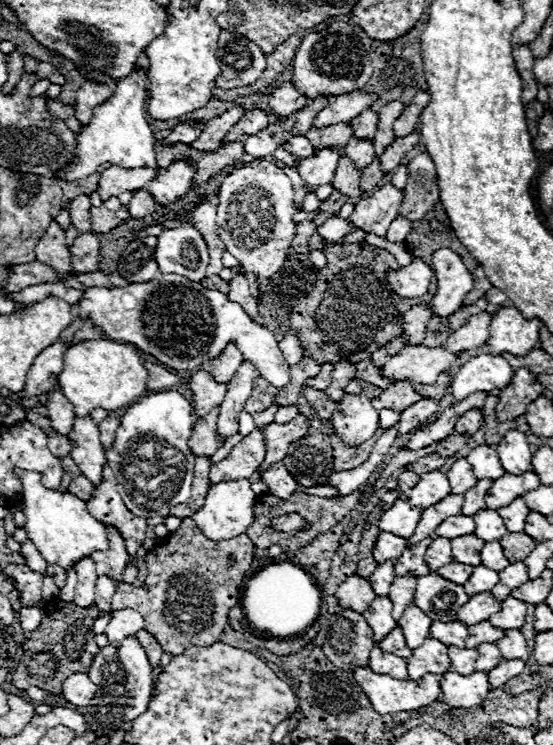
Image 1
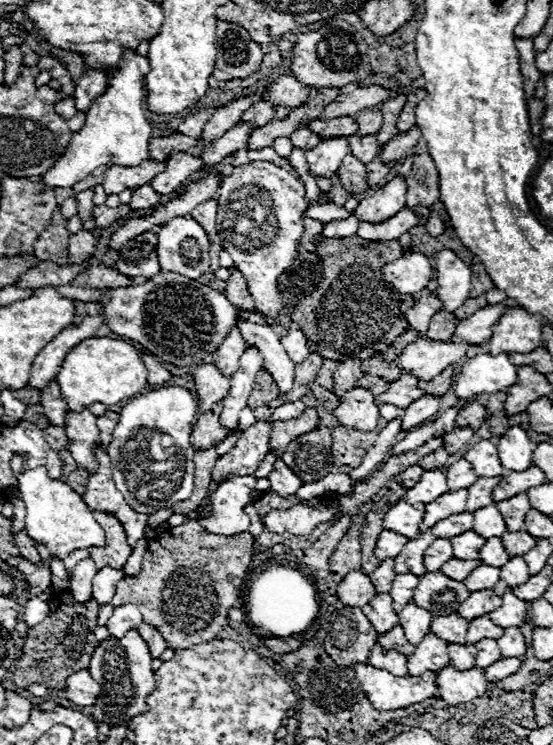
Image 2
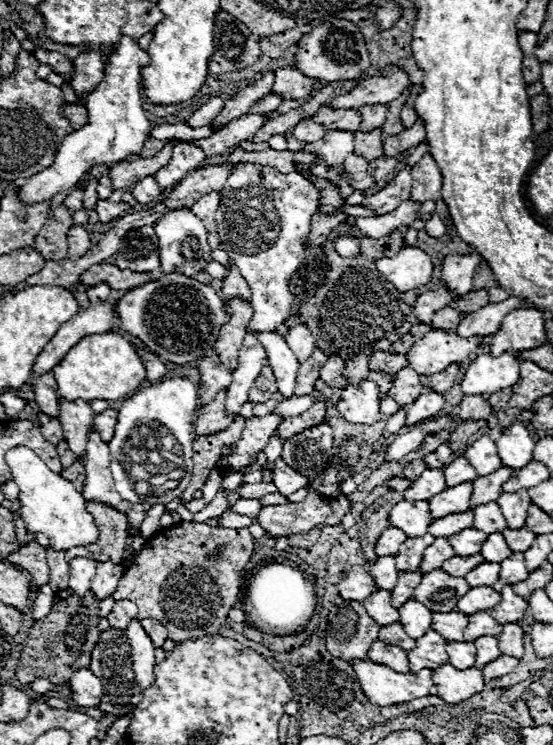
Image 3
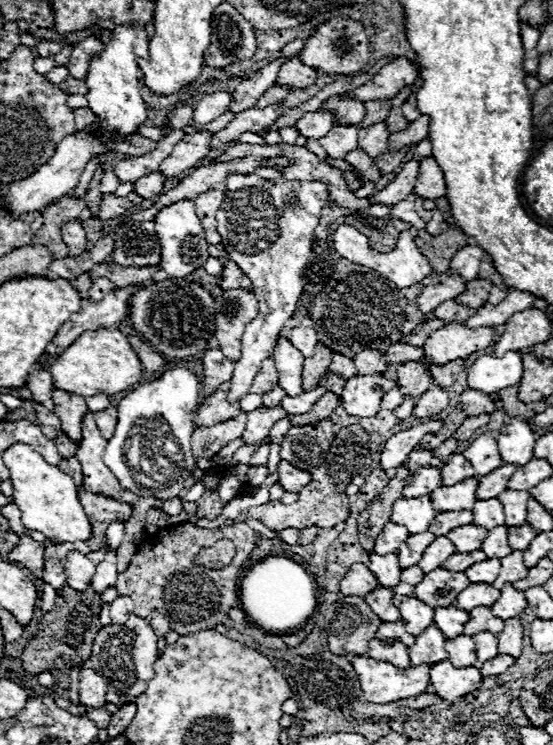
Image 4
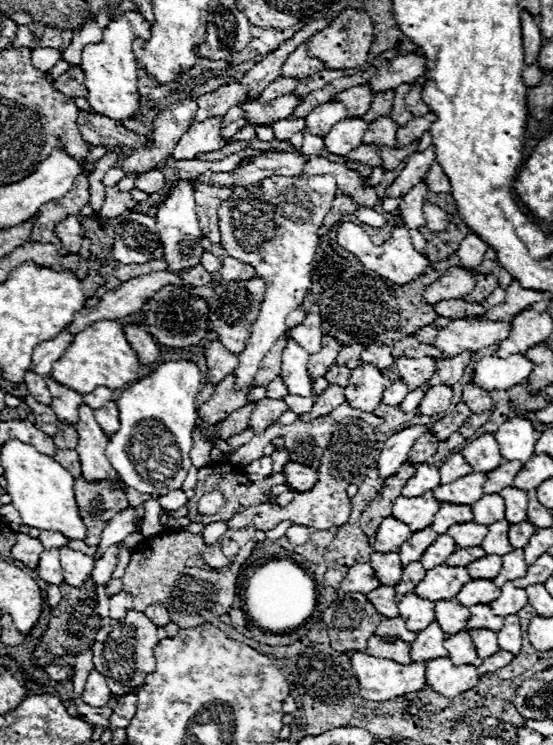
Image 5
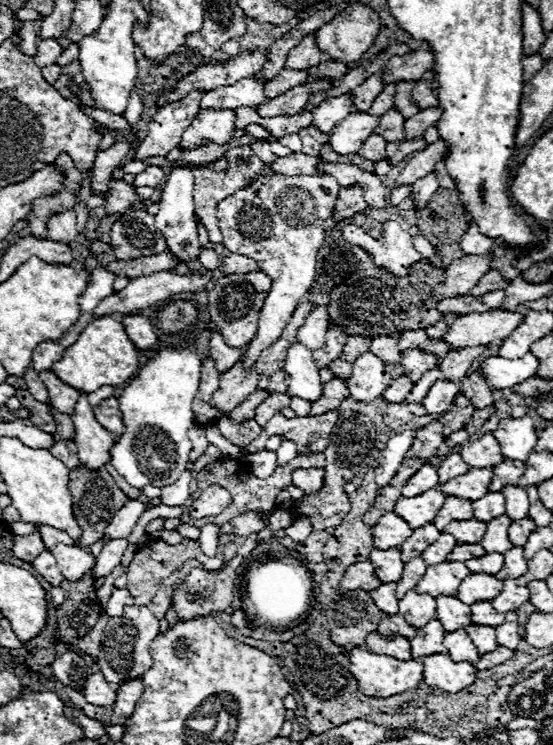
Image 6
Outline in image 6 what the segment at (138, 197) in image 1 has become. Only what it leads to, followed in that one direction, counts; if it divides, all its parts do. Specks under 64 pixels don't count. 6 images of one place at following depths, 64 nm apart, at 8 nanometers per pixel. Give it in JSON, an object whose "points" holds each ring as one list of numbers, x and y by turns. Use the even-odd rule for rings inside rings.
{"points":[[146,166,144,172,140,172,134,180,136,186,152,186,152,188,162,188,166,180,166,172,160,166]]}

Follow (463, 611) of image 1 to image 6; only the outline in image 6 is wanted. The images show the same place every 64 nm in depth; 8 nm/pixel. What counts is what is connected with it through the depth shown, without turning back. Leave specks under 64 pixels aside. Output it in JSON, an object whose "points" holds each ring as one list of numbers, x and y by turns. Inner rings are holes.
{"points":[[470,572,456,592,458,600,464,600,466,604,474,604,474,600,492,600,492,596,498,596,504,582,500,582,492,574,484,572]]}

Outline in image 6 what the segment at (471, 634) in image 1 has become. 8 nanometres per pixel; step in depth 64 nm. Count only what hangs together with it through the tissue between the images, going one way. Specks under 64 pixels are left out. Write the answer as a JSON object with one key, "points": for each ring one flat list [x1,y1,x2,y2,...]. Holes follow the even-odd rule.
{"points":[[478,600,472,604,472,622,476,624,492,624,492,628,504,622,504,614,496,612,488,600]]}

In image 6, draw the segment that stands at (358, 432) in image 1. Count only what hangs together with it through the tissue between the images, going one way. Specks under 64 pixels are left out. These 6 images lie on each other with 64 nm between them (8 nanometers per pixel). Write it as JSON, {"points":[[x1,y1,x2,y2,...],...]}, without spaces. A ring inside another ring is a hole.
{"points":[[362,352,354,360,352,376,348,380,348,390,350,398,360,400,360,402,372,402,378,396,382,396,386,382,384,382,384,362,372,354,372,352]]}

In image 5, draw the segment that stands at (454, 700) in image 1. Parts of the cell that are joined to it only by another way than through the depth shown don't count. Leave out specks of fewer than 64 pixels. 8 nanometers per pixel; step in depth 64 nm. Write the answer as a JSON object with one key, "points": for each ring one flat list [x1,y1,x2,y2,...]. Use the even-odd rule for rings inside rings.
{"points":[[434,658,426,660,426,684,440,692,442,696,456,698,458,694,474,688,478,684,478,670,472,664,454,666,450,658]]}

